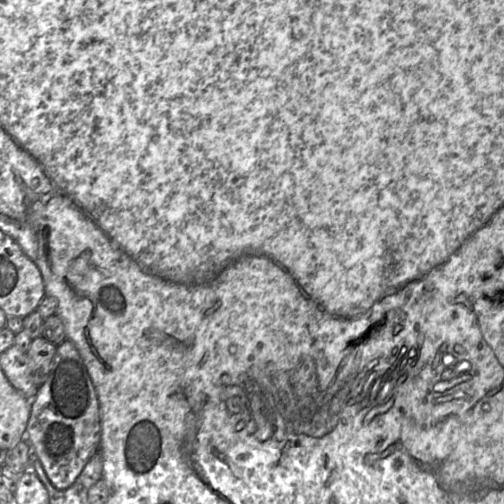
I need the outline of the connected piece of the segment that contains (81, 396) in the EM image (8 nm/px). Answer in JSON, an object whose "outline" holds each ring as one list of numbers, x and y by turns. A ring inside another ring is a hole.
{"outline":[[66,339,56,347,46,381,31,400,25,440,48,479,59,490,70,487,89,459,99,451,101,419,96,391,74,344]]}

